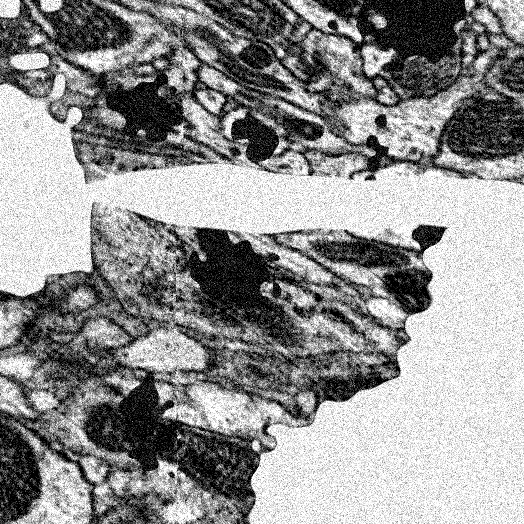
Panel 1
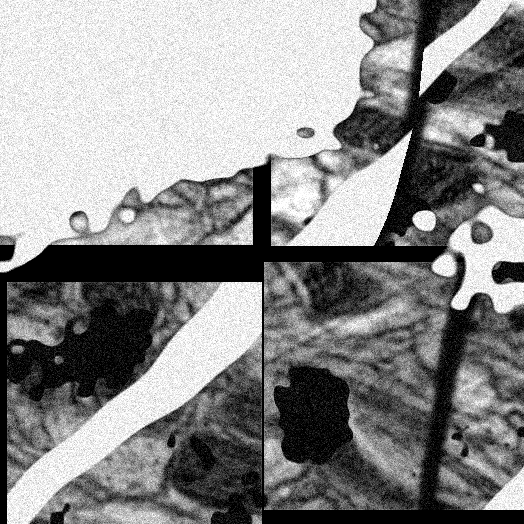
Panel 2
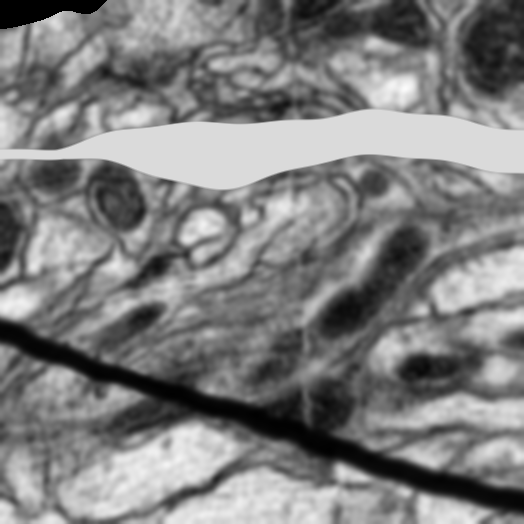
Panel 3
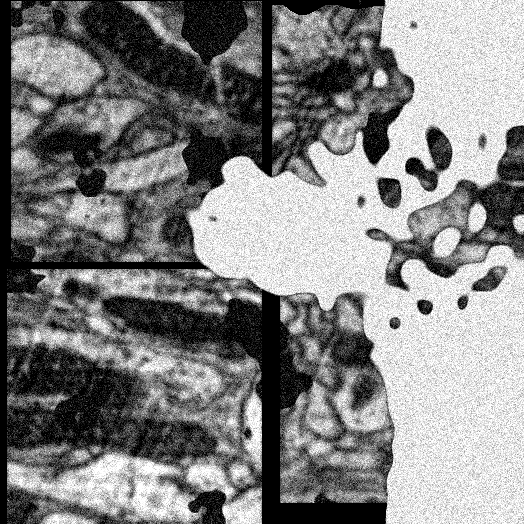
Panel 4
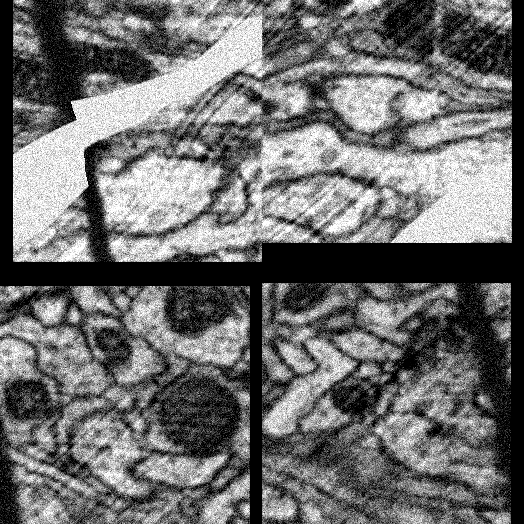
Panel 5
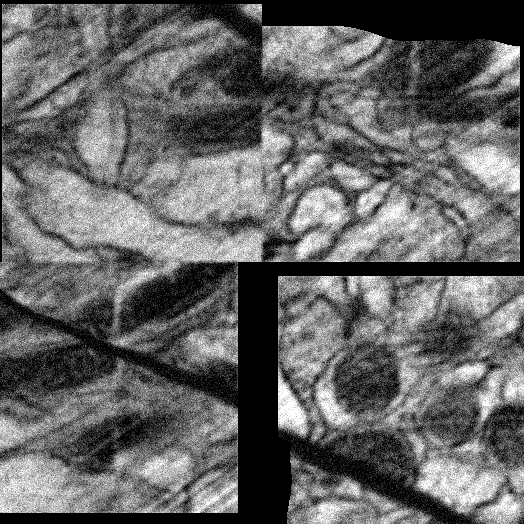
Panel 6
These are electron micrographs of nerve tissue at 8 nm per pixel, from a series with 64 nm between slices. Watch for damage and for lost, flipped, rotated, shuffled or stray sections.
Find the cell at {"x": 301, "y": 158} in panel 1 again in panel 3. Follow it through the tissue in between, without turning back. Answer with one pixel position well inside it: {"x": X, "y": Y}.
{"x": 210, "y": 250}

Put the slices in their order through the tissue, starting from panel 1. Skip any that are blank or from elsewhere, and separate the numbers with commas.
1, 2, 4, 6, 3, 5

